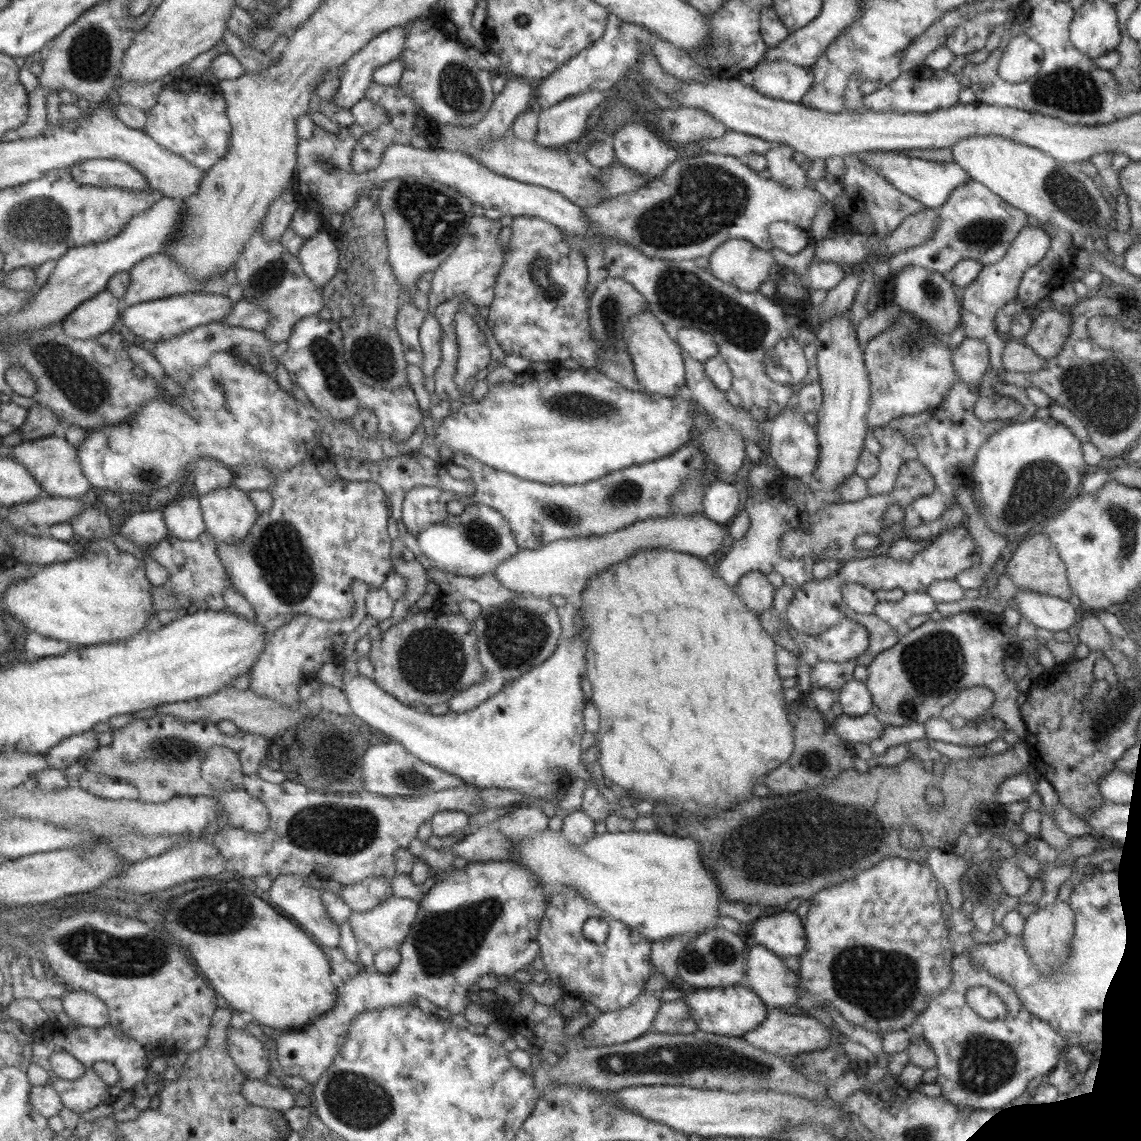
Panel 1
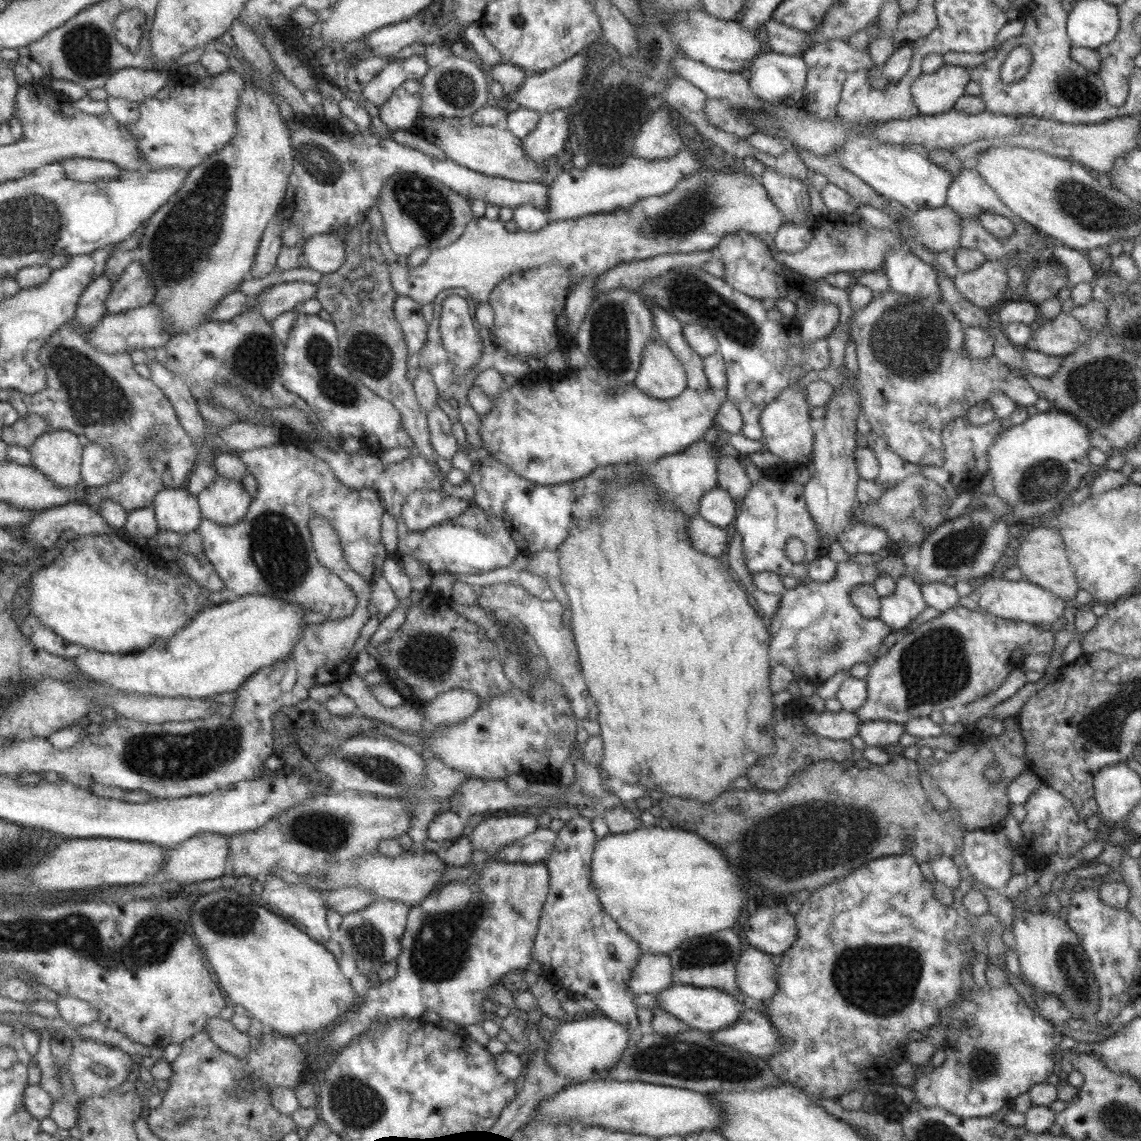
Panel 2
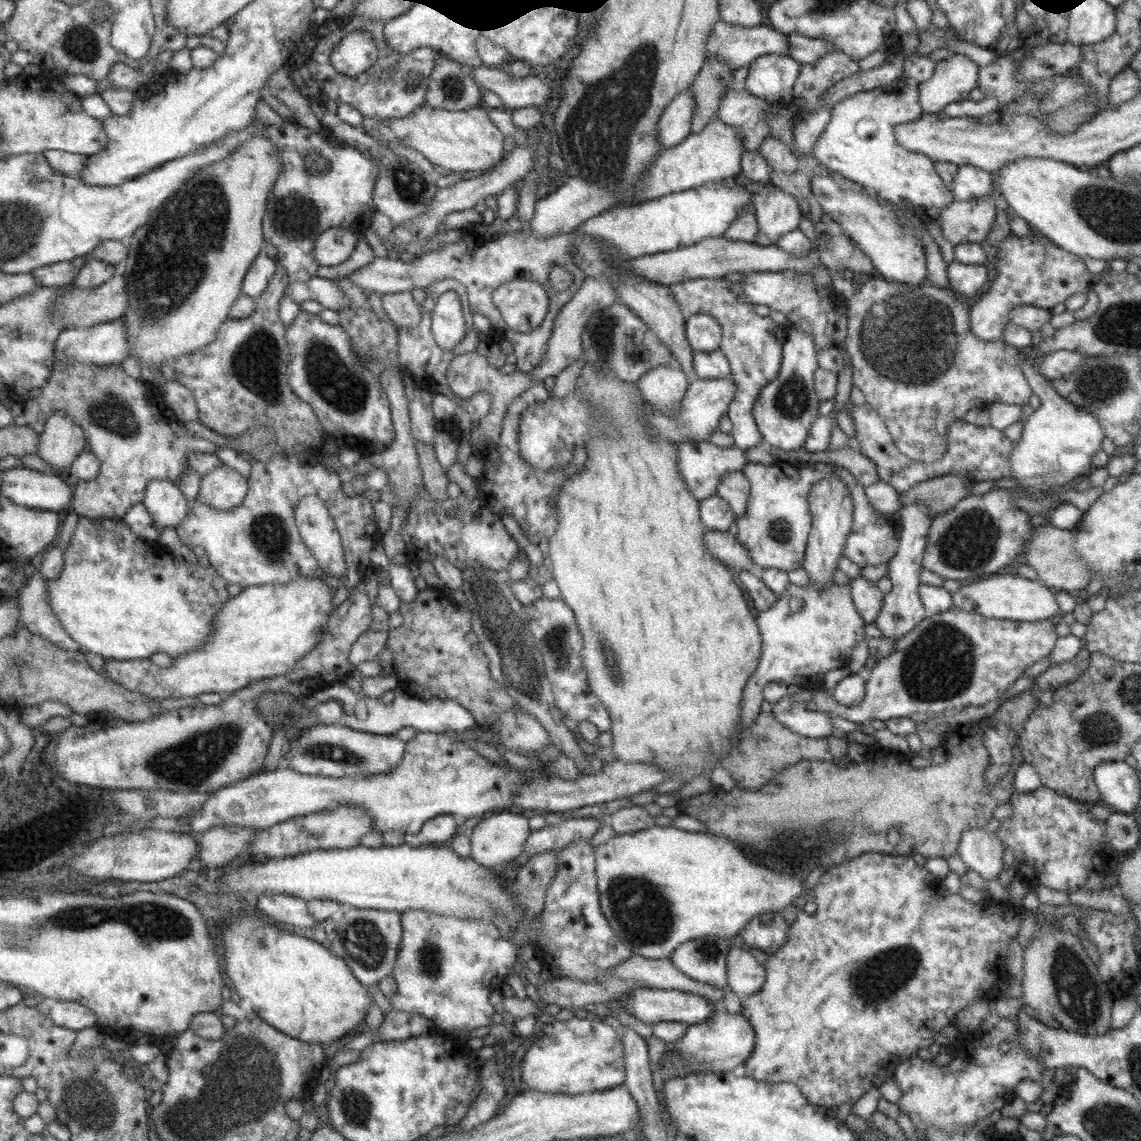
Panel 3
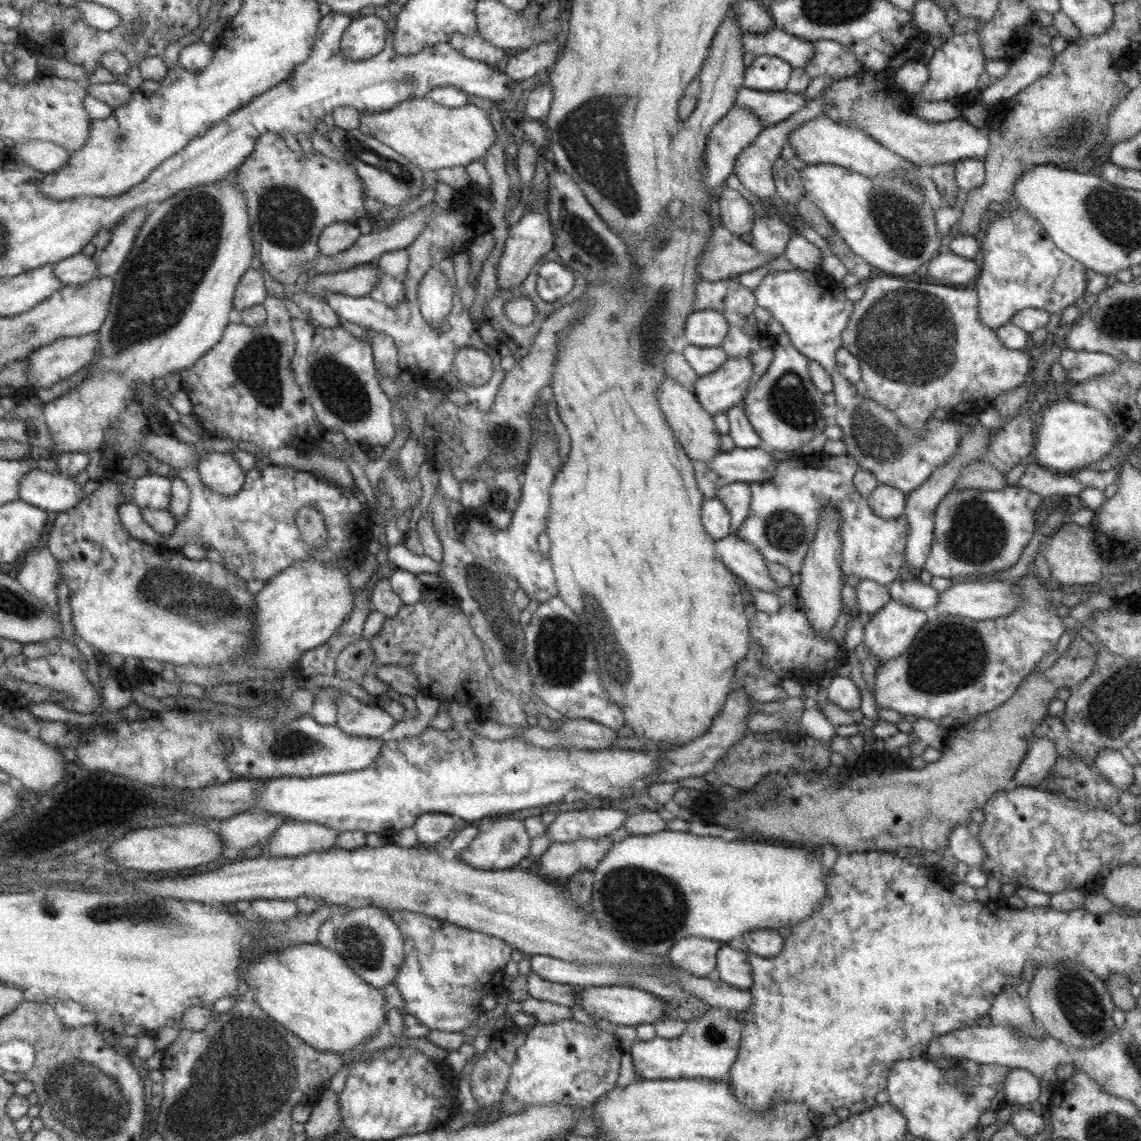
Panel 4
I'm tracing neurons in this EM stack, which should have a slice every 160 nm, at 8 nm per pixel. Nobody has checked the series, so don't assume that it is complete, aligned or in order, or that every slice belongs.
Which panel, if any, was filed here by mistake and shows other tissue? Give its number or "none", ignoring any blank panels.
none

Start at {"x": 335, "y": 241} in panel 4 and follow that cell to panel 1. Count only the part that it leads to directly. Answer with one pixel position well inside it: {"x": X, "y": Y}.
{"x": 319, "y": 257}

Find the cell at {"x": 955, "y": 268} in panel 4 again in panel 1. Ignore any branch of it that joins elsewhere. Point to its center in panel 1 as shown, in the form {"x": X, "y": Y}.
{"x": 997, "y": 284}

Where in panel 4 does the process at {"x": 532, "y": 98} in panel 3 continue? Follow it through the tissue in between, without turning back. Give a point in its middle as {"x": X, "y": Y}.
{"x": 13, "y": 229}

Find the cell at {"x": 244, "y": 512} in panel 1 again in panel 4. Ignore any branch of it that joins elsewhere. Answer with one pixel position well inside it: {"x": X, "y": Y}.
{"x": 219, "y": 471}

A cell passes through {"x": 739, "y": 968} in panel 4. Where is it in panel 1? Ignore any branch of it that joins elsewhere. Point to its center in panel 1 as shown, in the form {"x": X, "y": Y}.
{"x": 766, "y": 975}

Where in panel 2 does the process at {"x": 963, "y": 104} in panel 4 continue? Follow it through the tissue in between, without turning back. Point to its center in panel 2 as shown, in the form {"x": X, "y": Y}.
{"x": 933, "y": 93}

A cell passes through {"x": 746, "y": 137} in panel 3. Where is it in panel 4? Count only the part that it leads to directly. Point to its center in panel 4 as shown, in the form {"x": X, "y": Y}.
{"x": 771, "y": 108}

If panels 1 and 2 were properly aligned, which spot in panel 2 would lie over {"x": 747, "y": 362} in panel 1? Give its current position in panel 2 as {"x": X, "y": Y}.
{"x": 747, "y": 362}

